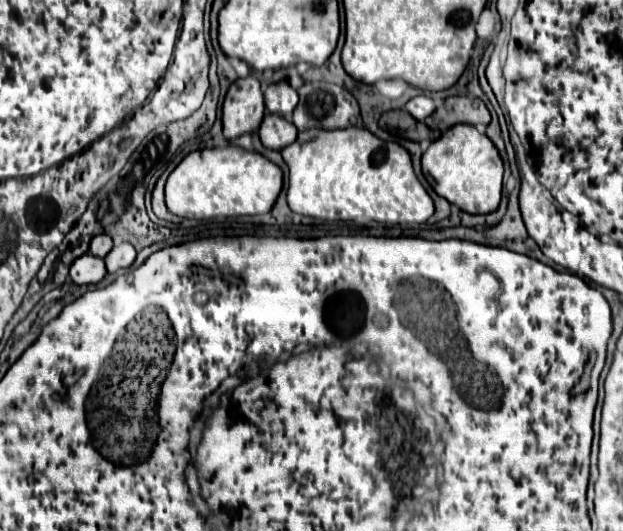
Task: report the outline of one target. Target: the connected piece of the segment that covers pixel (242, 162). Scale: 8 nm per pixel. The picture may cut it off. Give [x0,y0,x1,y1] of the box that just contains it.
[166,144,284,220]

